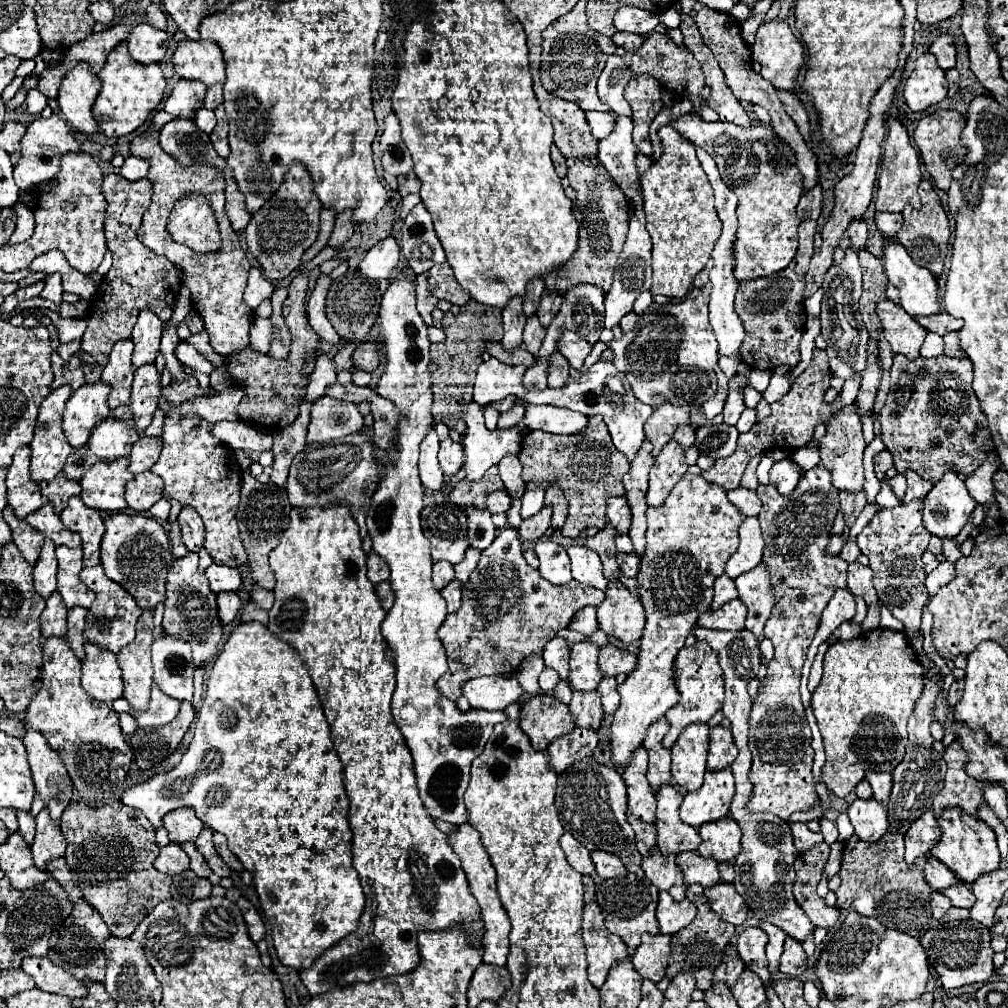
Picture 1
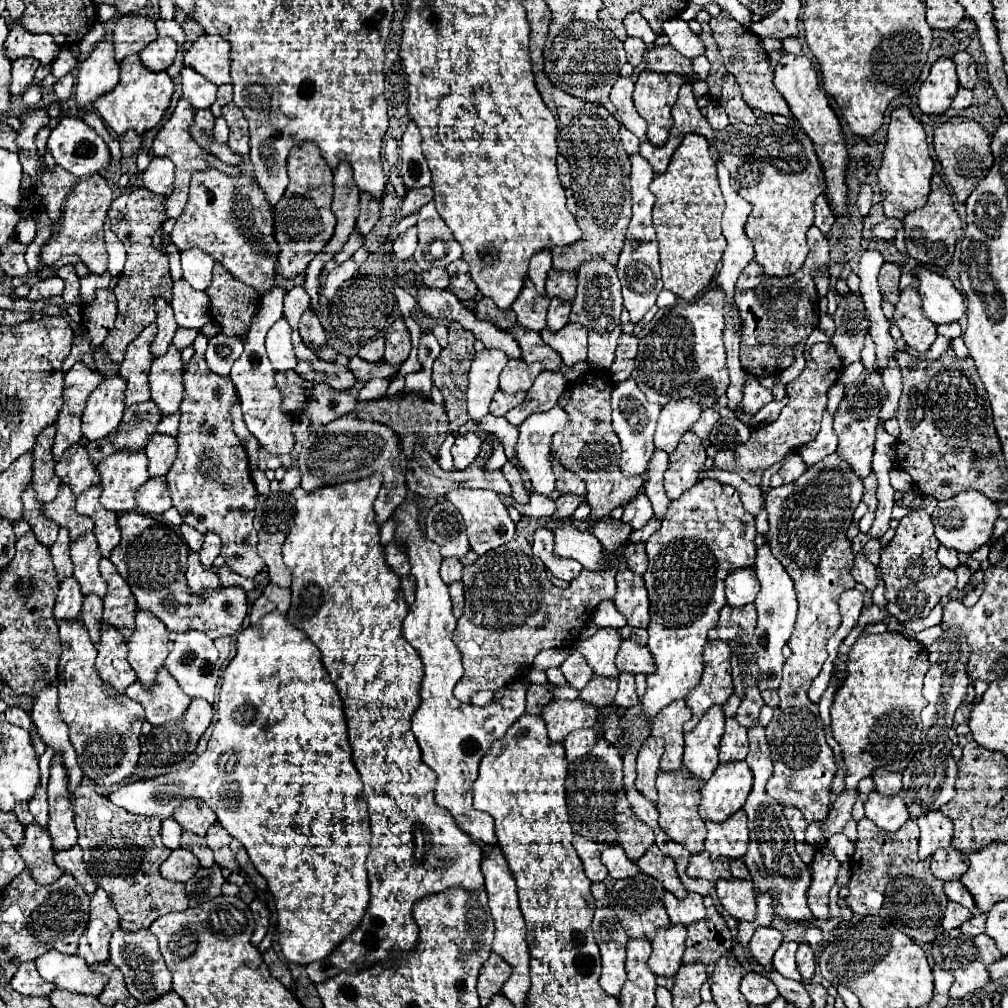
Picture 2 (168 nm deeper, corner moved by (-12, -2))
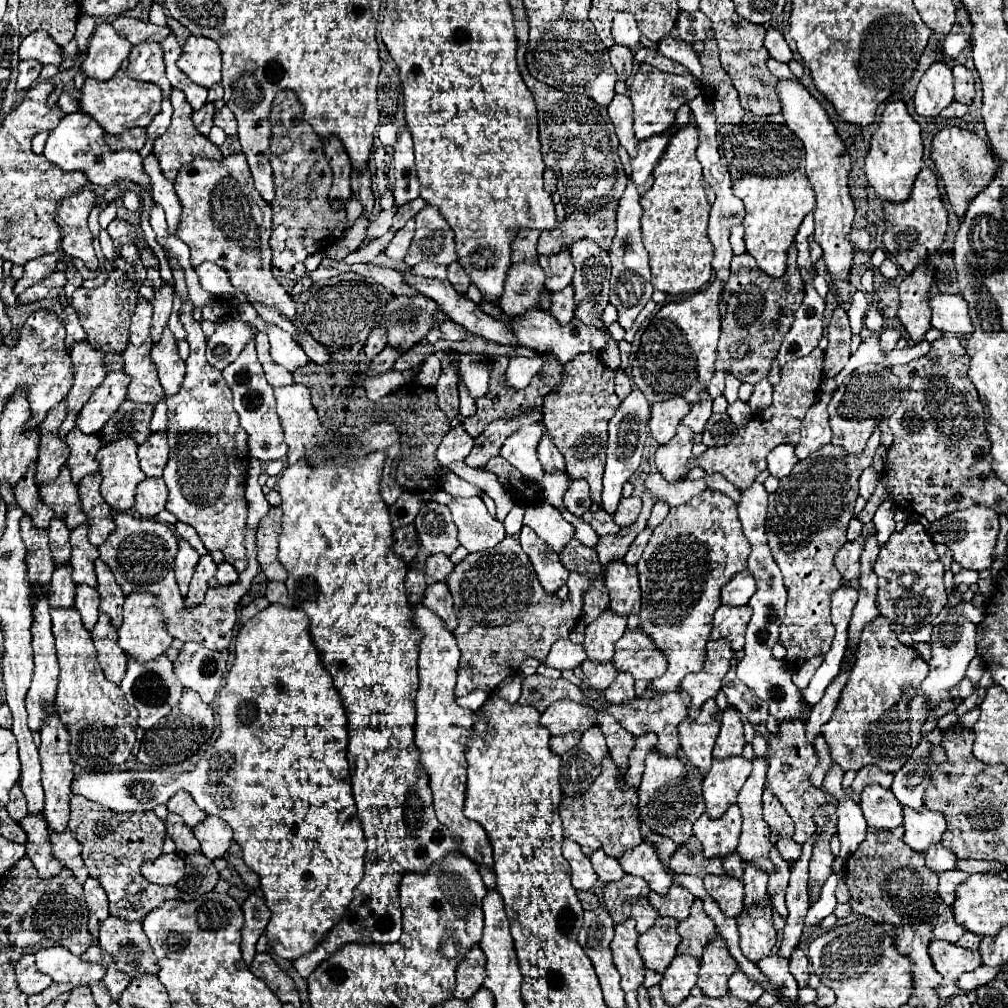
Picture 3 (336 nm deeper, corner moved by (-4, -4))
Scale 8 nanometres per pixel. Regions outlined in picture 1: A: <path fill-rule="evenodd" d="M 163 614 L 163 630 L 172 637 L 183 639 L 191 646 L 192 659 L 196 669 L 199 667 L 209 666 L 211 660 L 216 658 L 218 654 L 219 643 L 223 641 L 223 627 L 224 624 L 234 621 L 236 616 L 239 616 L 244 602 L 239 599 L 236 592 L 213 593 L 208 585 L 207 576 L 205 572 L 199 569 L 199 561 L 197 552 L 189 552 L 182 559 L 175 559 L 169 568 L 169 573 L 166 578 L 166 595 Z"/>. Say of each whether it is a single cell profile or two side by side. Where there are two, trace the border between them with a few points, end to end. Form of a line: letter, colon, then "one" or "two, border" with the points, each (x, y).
A: two, border (216, 594), (218, 617), (224, 623)

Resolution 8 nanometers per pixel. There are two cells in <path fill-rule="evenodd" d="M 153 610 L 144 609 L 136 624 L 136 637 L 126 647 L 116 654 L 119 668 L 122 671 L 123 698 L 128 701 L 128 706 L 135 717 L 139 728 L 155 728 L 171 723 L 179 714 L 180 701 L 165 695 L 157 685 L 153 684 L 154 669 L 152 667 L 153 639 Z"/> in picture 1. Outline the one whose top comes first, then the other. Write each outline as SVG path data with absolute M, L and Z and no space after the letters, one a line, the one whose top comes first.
M144 609L136 624L136 637L116 654L122 671L123 698L132 713L144 713L150 704L154 669L152 667L153 610Z
M152 684L150 704L144 713L132 713L139 728L155 728L171 723L179 714L180 701L165 695L157 685Z

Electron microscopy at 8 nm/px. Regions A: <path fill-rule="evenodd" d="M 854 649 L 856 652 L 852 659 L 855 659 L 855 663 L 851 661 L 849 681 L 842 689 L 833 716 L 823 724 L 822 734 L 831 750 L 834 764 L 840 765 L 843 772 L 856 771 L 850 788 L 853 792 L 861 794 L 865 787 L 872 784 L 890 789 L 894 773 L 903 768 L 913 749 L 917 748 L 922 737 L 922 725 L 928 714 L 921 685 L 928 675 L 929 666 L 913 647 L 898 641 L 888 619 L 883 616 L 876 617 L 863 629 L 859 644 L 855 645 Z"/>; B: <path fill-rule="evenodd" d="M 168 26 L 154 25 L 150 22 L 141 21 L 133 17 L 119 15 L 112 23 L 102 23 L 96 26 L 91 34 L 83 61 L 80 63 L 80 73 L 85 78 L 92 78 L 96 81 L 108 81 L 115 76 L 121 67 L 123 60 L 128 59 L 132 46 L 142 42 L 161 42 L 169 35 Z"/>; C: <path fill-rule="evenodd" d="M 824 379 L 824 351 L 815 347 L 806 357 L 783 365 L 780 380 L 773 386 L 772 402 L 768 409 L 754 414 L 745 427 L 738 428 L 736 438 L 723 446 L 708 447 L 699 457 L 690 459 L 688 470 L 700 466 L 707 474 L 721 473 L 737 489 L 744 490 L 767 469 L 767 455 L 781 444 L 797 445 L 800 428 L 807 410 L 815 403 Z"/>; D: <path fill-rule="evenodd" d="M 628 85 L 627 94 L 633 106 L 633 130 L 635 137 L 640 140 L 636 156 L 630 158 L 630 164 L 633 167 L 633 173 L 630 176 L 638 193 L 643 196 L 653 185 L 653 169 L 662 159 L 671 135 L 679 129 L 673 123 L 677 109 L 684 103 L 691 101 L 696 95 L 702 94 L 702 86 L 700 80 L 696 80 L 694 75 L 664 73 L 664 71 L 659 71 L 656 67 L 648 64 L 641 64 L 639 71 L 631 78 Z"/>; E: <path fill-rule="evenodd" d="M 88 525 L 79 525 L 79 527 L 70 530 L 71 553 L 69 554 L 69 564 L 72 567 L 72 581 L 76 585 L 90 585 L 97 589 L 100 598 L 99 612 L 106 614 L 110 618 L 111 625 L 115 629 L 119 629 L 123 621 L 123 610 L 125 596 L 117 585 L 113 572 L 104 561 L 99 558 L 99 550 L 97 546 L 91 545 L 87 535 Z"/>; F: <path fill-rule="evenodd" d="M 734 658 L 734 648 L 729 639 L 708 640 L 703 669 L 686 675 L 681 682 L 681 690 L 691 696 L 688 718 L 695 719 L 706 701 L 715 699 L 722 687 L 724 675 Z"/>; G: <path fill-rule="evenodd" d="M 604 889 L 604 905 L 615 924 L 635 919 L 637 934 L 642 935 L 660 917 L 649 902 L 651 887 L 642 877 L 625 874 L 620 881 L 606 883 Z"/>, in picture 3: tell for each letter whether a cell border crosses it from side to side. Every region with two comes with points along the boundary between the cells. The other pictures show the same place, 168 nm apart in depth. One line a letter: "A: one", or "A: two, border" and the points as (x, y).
A: two, border (856, 771), (871, 763), (893, 774)
B: two, border (110, 24), (121, 35), (131, 46)
C: one
D: two, border (673, 124), (665, 131), (640, 141)
E: two, border (98, 557), (93, 564), (97, 581), (96, 588)
F: one
G: one

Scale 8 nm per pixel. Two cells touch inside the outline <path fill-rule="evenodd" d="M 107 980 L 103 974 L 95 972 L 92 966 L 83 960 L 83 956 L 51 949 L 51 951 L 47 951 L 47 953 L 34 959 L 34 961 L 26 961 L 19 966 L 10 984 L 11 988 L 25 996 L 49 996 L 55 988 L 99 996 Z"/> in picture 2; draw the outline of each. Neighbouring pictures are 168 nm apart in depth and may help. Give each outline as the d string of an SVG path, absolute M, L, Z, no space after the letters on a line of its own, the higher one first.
M51 949L51 951L47 951L47 953L34 959L34 962L41 978L54 983L57 989L99 996L108 980L103 974L95 972L92 966L83 960L83 956L76 954L68 954Z
M34 961L23 963L10 981L11 988L25 996L49 996L55 990L54 983L41 978Z

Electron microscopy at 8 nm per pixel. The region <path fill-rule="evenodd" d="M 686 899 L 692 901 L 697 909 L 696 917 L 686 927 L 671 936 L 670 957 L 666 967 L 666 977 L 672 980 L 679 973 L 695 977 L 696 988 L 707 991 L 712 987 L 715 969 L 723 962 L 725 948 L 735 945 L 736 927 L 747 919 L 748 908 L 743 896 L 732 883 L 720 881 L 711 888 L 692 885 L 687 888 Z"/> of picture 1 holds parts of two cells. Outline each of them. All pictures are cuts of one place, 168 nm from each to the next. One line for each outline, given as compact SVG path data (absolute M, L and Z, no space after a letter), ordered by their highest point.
M720 881L711 888L704 888L704 897L709 900L711 909L722 921L739 927L747 919L748 908L743 896L732 883Z
M692 885L687 888L686 899L692 901L697 909L696 917L686 927L671 936L670 957L666 967L666 977L672 980L679 973L691 974L695 977L696 988L707 991L712 987L715 969L723 962L725 948L735 945L736 927L728 921L722 921L711 909L709 900L704 897L704 887Z

